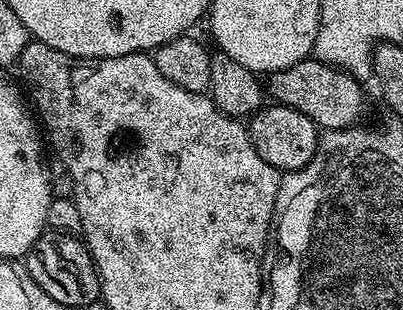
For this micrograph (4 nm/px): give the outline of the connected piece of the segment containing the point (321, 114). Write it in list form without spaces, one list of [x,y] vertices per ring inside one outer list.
[[[308,57],[291,65],[290,68],[270,74],[267,79],[267,95],[274,104],[290,107],[311,117],[311,121],[316,123],[318,128],[325,131],[338,131],[362,122],[361,114],[365,111],[365,91],[361,88],[361,81],[356,75],[348,75],[346,71],[341,71],[338,67],[332,67],[315,58]]]

